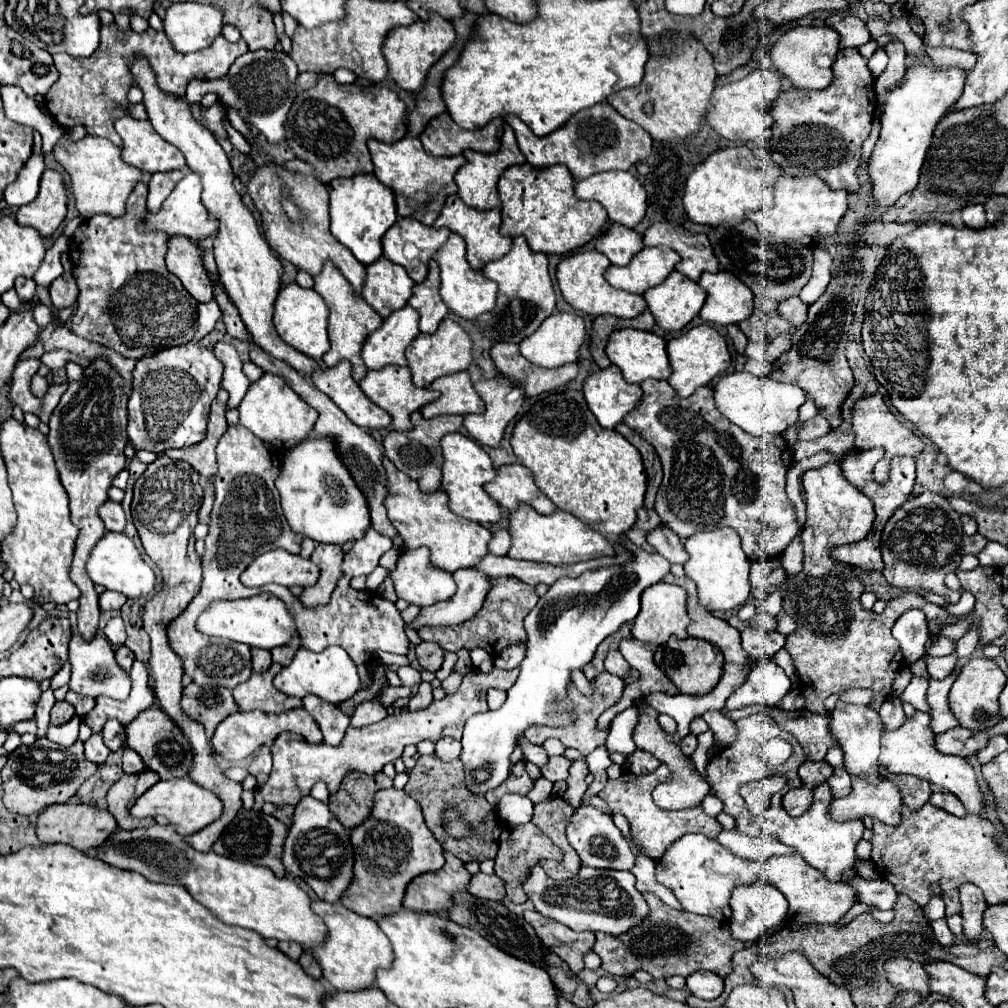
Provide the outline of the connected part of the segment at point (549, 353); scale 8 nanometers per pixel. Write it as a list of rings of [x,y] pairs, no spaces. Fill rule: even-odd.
[[[560,312],[548,316],[540,328],[520,342],[526,360],[542,368],[558,368],[578,360],[580,346],[586,340],[586,326],[578,314]],[[562,362],[562,364],[552,364]]]

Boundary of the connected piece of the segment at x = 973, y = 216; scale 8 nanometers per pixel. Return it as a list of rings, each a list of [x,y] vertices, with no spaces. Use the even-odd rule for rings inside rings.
[[[972,204],[968,208],[962,210],[962,220],[968,228],[978,230],[978,228],[986,228],[988,220],[986,220],[986,210],[982,204]]]

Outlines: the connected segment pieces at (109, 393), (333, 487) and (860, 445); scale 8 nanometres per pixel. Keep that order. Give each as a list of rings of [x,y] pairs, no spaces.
[[[106,356],[92,358],[90,364],[84,366],[82,380],[68,382],[68,388],[62,394],[60,404],[50,416],[48,444],[54,452],[62,486],[70,496],[72,522],[80,528],[76,540],[76,552],[70,568],[70,578],[72,582],[76,582],[76,586],[82,592],[80,608],[78,608],[78,630],[86,640],[90,640],[90,636],[96,634],[98,616],[100,616],[98,592],[94,590],[94,582],[86,574],[86,562],[90,558],[90,552],[94,544],[100,540],[100,536],[106,534],[106,526],[98,510],[108,500],[108,488],[112,486],[112,478],[126,468],[124,448],[128,444],[126,438],[128,396],[124,394],[122,386],[124,386],[122,378],[112,368]]]
[[[304,440],[294,446],[282,464],[276,488],[290,528],[316,542],[344,544],[348,540],[358,540],[364,536],[364,528],[370,526],[368,506],[356,484],[352,484],[348,470],[336,460],[336,452],[332,452],[328,440]]]
[[[872,394],[872,396],[862,396],[860,400],[856,400],[854,408],[852,408],[852,428],[856,434],[856,448],[858,450],[870,450],[870,448],[884,448],[886,456],[916,456],[924,444],[922,440],[904,424],[900,424],[900,420],[888,410],[888,406],[884,404],[880,394]]]

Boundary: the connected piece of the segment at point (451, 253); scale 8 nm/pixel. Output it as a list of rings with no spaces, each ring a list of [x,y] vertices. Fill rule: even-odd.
[[[450,234],[448,242],[436,252],[436,262],[440,264],[440,296],[444,300],[444,304],[460,318],[464,320],[476,320],[478,316],[490,312],[496,306],[496,294],[498,294],[498,286],[488,280],[480,270],[470,268],[470,264],[466,262],[466,244],[458,234]]]

